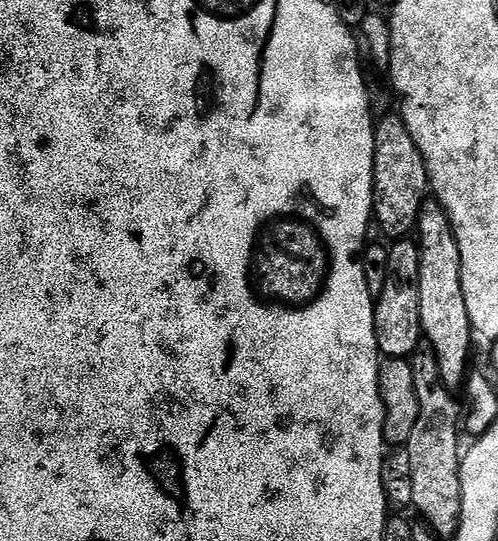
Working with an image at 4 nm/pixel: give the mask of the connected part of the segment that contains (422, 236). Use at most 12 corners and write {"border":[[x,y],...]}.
{"border":[[422,202],[420,323],[442,382],[468,376],[472,330],[460,247],[442,205]]}

